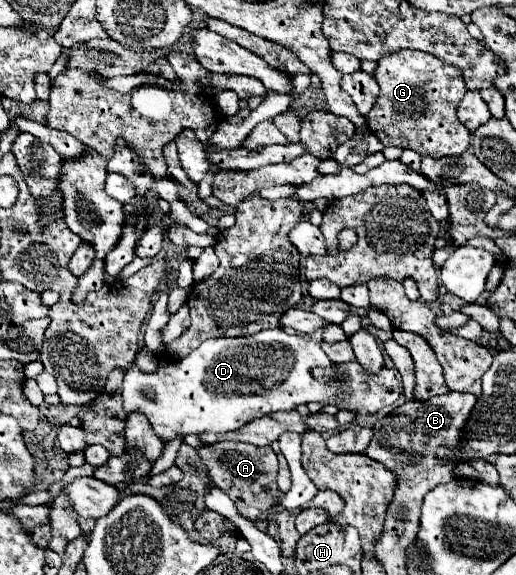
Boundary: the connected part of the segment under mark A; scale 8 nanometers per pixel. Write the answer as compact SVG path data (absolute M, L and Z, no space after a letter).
M213 443L199 447L199 459L203 459L203 465L207 467L207 473L211 475L211 481L223 489L235 503L241 517L249 519L251 523L257 523L265 519L267 523L273 521L273 517L279 513L279 497L277 497L277 455L271 447L253 447L249 443Z

